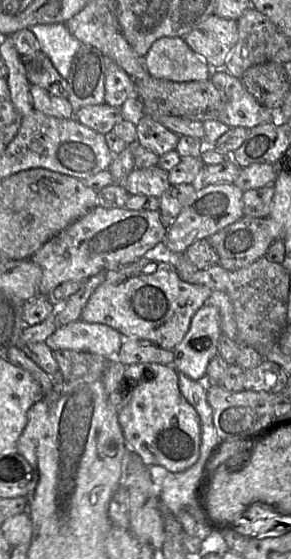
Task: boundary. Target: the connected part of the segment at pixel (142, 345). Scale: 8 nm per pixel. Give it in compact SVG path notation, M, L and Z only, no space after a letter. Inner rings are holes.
M124 339L116 356L125 366L137 363L159 363L173 366L173 350L165 350L151 342L139 339Z

